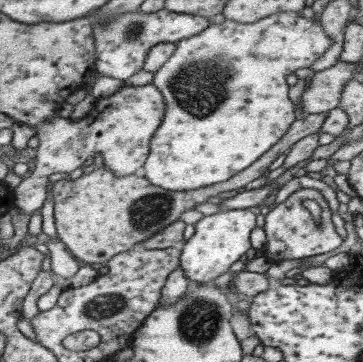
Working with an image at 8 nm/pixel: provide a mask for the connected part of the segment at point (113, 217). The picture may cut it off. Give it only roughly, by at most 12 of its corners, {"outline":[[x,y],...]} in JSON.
{"outline":[[326,112],[295,119],[230,179],[163,190],[98,166],[51,184],[57,238],[106,264],[180,214],[262,176]]}

